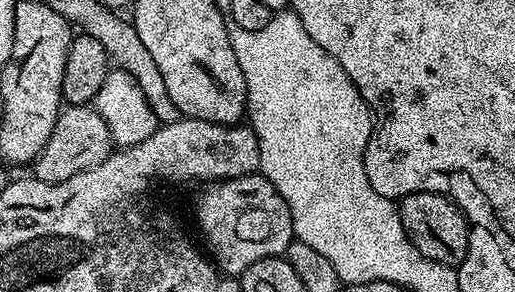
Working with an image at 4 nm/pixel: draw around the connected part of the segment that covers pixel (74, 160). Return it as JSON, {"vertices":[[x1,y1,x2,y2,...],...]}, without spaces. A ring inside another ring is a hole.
{"vertices":[[70,105,59,111,58,120,52,129,52,137,44,145,38,158,32,164,33,178,45,183,68,181,76,173,84,169,92,169,109,157,112,140,108,125,100,113,90,105]]}

